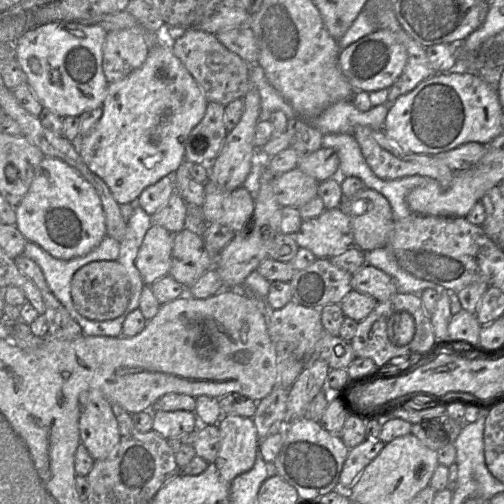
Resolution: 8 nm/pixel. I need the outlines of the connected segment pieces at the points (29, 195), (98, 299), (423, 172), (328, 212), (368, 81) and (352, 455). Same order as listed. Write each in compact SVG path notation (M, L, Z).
M45 156L42 159L15 213L15 226L22 235L62 260L89 253L107 235L98 193L77 170L58 158Z
M117 260L92 261L79 268L71 280L71 297L76 310L85 318L107 321L120 317L126 310L132 288L124 267Z
M357 126L352 132L357 140L363 156L374 172L382 180L395 180L408 176L427 176L439 182L440 185L449 185L455 172L441 162L437 157L403 152L383 132L367 126Z
M339 208L325 209L318 217L304 220L300 230L289 235L316 258L330 259L354 246L351 218Z
M376 29L339 51L340 68L355 91L369 93L389 89L401 75L406 63L407 52L398 36L383 29Z
M366 439L360 445L350 449L339 477L339 485L353 484L365 467L379 455L384 445L379 439Z

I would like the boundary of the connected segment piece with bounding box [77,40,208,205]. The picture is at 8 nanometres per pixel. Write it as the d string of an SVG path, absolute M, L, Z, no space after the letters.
M167 40L157 41L148 50L148 55L143 65L132 71L122 80L109 83L107 94L102 104L102 115L95 126L85 135L81 136L77 142L78 152L86 163L87 167L97 176L99 176L109 187L116 202L121 204L136 204L137 198L145 188L155 184L165 176L173 176L179 166L185 161L185 141L191 130L203 119L208 100L206 99L201 87L178 59L171 47L171 43Z

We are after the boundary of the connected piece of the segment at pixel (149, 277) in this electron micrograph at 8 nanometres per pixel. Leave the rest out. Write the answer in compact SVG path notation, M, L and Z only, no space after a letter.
M152 224L136 257L136 267L145 285L169 275L174 234L164 227Z

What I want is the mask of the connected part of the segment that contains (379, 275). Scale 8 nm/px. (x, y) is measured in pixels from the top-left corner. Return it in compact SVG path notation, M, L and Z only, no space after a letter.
M368 264L352 275L351 286L352 290L367 294L377 301L385 301L398 292L392 277Z

